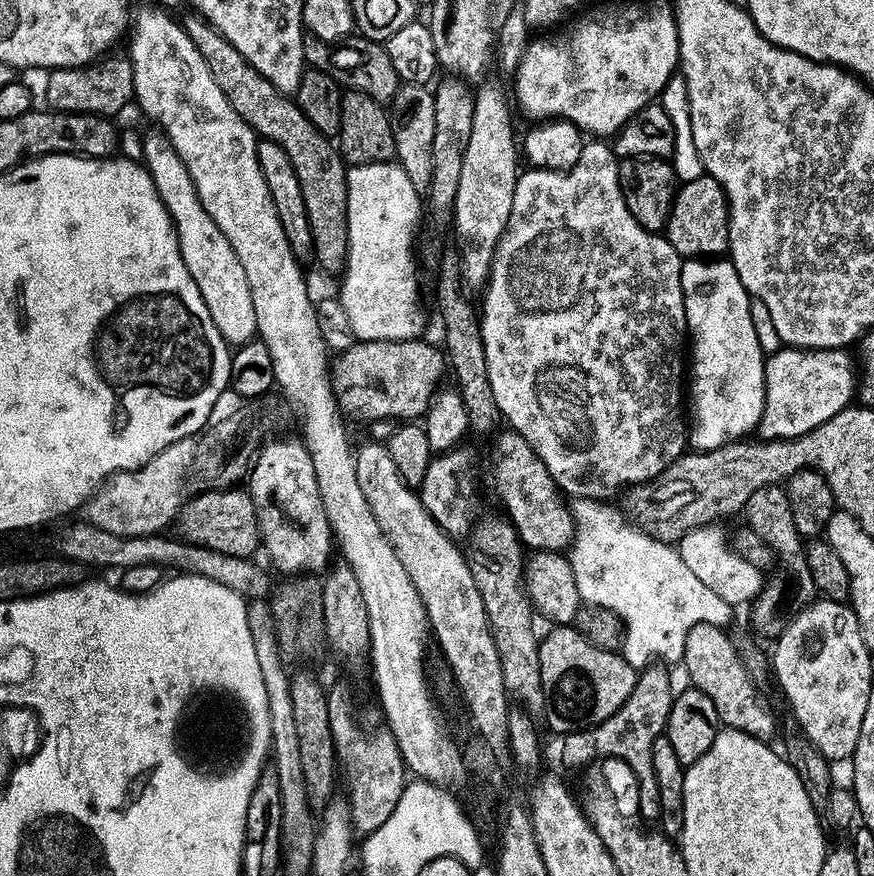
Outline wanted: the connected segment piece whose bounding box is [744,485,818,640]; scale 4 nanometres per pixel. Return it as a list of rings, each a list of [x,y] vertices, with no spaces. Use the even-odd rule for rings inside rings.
[[[779,485],[763,488],[750,498],[744,512],[746,517],[748,516],[749,527],[763,530],[763,537],[772,545],[776,570],[780,572],[771,573],[765,579],[764,587],[760,589],[759,595],[753,600],[749,609],[750,622],[755,632],[769,640],[775,640],[784,632],[792,614],[791,610],[807,607],[813,603],[818,591],[811,576],[804,538],[797,526],[795,505],[787,489]],[[788,607],[792,609],[789,611]]]

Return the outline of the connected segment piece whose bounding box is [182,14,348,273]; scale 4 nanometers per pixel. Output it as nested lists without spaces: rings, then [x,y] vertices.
[[[191,15],[183,17],[182,27],[190,42],[198,46],[202,62],[210,66],[218,90],[226,94],[230,106],[234,106],[236,113],[256,131],[257,137],[273,140],[286,150],[288,161],[298,174],[298,186],[302,186],[302,202],[306,202],[312,256],[326,271],[339,273],[348,258],[348,168],[343,155],[337,145],[302,114],[295,99],[279,92],[261,72],[254,70],[254,66],[250,66],[250,62],[246,62],[246,58],[242,58],[242,54],[238,54],[238,50],[234,50],[234,46],[230,46],[223,34],[203,16]]]

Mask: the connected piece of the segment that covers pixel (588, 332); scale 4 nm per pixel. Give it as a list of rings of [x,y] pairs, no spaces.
[[[585,143],[584,149],[582,150],[582,158],[578,160],[573,168],[568,169],[567,172],[555,172],[554,170],[546,170],[545,168],[529,167],[527,169],[528,172],[521,171],[517,175],[516,185],[514,186],[514,206],[510,206],[510,218],[506,222],[506,230],[494,250],[494,258],[488,271],[488,282],[482,289],[484,305],[481,306],[480,304],[478,308],[482,346],[485,347],[486,370],[489,374],[490,389],[493,390],[493,398],[497,403],[501,417],[506,421],[507,427],[520,434],[529,443],[529,446],[533,448],[534,454],[545,463],[547,470],[549,470],[550,474],[553,475],[553,478],[555,478],[569,497],[587,498],[601,502],[612,498],[608,496],[614,495],[616,488],[624,490],[631,485],[645,484],[647,480],[655,480],[663,477],[671,469],[668,467],[671,464],[673,467],[679,461],[680,457],[685,455],[686,447],[684,448],[684,443],[687,445],[690,440],[690,428],[686,423],[686,341],[689,339],[689,334],[688,322],[686,320],[686,306],[684,305],[684,295],[682,294],[682,270],[680,269],[682,257],[676,253],[674,246],[670,246],[667,235],[647,232],[634,218],[634,214],[630,214],[630,206],[626,206],[626,198],[622,194],[622,186],[620,185],[618,157],[609,145],[607,148],[604,144],[607,143]]]

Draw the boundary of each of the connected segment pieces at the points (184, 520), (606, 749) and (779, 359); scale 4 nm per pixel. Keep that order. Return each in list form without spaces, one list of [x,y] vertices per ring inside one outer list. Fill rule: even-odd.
[[[240,486],[219,490],[204,490],[201,496],[189,499],[182,505],[174,521],[179,539],[188,545],[200,545],[223,555],[252,558],[261,547],[260,509],[251,492]]]
[[[649,666],[637,675],[636,685],[630,698],[626,698],[623,706],[612,715],[612,719],[598,723],[594,727],[584,728],[582,731],[567,733],[563,737],[562,744],[562,760],[572,768],[591,765],[597,757],[618,758],[626,762],[630,766],[637,784],[639,810],[637,813],[646,822],[647,820],[657,821],[661,812],[659,786],[653,769],[652,748],[658,735],[656,727],[659,724],[661,727],[668,723],[674,695],[674,687],[672,688],[672,680],[668,677],[667,670],[656,667],[664,666]],[[628,724],[632,724],[632,732],[636,732],[636,728],[640,728],[640,732],[644,732],[644,744],[616,744],[616,740],[610,742],[610,738],[604,738],[604,734],[610,734],[610,730],[624,728],[624,732],[628,732]]]
[[[784,346],[780,351],[769,355],[764,362],[766,399],[764,416],[758,425],[760,440],[790,440],[793,436],[805,436],[813,432],[819,424],[825,424],[853,403],[858,392],[858,372],[852,369],[849,353],[842,348],[790,348]]]

